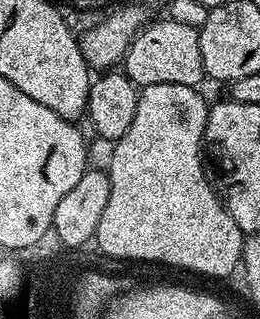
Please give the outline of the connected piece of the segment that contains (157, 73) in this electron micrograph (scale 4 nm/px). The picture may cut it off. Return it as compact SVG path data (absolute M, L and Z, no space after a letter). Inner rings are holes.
M165 17L164 22L152 22L143 27L136 39L130 44L130 48L124 53L122 72L137 88L143 88L150 84L186 84L199 87L200 81L205 81L202 62L202 49L199 44L200 31L190 24L178 24L172 18Z

